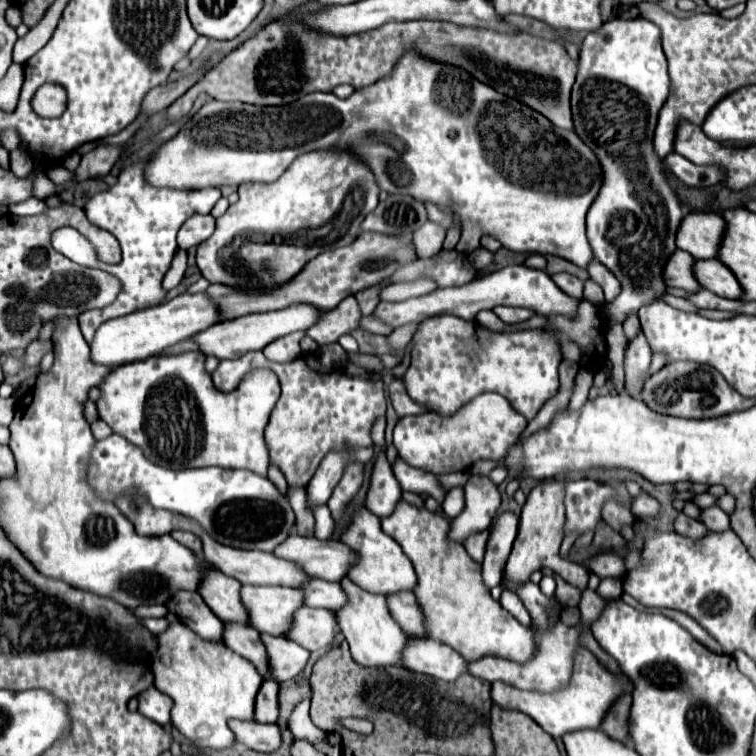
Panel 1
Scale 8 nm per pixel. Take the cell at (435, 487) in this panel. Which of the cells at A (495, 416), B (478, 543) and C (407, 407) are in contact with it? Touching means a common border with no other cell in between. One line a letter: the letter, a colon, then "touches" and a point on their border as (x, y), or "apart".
A: touches (417, 467)
B: apart
C: apart

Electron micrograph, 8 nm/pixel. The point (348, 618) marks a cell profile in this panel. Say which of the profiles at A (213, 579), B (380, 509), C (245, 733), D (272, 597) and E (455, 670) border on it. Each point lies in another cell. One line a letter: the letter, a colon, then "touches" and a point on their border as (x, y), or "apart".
A: apart
B: apart
C: apart
D: apart
E: touches (402, 653)

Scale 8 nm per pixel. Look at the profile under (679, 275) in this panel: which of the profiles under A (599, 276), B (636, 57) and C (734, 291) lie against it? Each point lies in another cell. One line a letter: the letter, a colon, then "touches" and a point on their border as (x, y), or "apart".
A: apart
B: touches (668, 260)
C: touches (696, 276)

